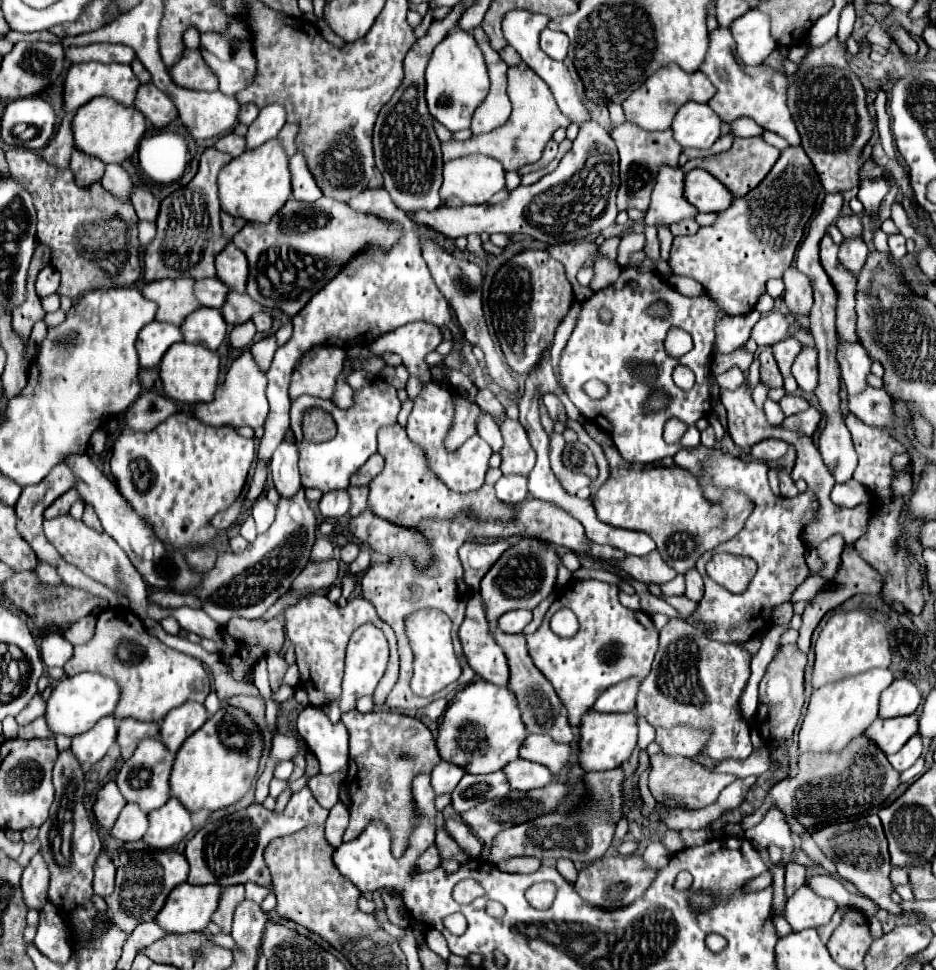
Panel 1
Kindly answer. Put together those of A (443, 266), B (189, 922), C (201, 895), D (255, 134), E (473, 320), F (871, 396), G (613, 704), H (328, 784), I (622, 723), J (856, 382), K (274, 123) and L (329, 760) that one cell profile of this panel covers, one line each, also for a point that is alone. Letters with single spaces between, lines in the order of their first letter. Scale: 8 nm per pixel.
A E
B C
D K
F
G
H
I
J
L

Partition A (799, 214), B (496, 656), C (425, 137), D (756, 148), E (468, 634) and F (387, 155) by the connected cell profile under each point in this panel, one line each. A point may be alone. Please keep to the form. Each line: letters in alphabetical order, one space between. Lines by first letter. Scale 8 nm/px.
A
B E
C F
D

